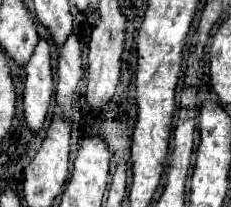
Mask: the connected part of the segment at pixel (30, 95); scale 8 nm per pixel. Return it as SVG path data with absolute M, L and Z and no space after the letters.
M45 38L37 42L35 52L31 54L25 70L27 70L27 80L25 80L25 90L23 90L25 120L33 132L39 132L47 118L51 96L53 96L51 50Z

